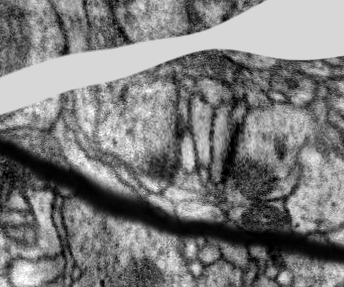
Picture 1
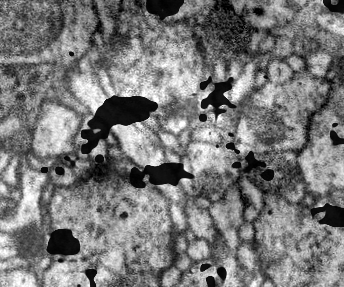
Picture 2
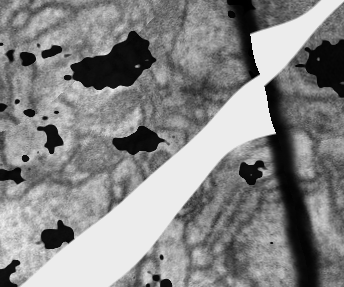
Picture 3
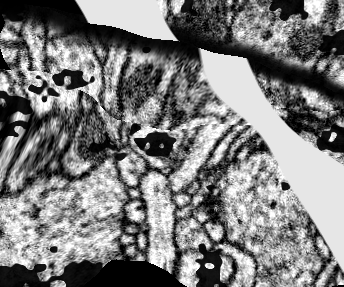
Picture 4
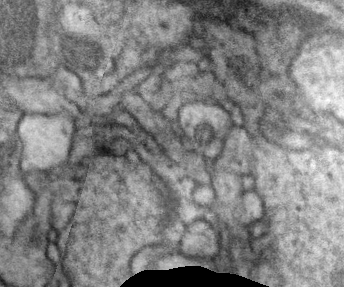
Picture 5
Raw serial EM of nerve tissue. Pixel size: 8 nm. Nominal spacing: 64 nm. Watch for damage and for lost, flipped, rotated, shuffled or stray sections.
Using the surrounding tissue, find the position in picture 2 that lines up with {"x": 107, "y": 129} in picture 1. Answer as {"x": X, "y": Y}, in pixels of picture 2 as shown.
{"x": 134, "y": 76}

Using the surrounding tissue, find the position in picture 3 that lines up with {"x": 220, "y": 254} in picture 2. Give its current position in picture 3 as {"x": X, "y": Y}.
{"x": 177, "y": 265}

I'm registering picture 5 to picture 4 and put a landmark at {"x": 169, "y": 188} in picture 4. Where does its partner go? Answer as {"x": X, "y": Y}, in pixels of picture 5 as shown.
{"x": 214, "y": 183}

